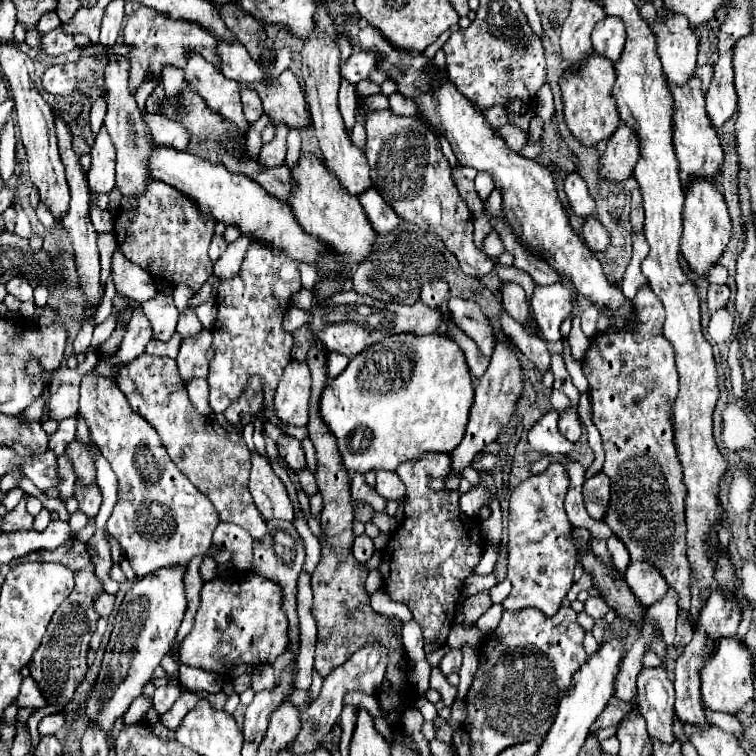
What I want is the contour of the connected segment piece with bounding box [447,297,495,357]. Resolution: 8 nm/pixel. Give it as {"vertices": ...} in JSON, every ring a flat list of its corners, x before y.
{"vertices":[[451,297,447,301,447,313,451,315,453,323,463,329,481,349,485,357,491,357,495,347,495,337,491,335,491,329,487,325,487,317,479,309,475,301,467,301,461,297]]}

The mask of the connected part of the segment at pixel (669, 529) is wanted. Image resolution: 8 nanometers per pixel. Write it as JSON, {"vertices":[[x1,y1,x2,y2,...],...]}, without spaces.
{"vertices":[[641,287,633,299,637,323,625,331,607,331,595,335,595,343,589,345,585,359,581,363,583,373,589,381,589,397,593,405,593,423,601,433,605,463,603,473,611,479,611,501,603,523,607,523,615,537,619,537,631,561,647,561,661,571,667,585,679,595,679,609,689,611,691,601,691,565,687,561,687,523,685,523,685,497,683,473,679,469,679,459,673,445,671,413,667,409,669,401,677,397,679,373,675,371,675,353,671,343,663,337,663,303,649,289]]}

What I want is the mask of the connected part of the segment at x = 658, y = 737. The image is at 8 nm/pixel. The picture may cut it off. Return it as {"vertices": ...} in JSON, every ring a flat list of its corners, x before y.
{"vertices":[[663,667,643,669,637,677,637,707,647,721,649,737,655,741,671,743,673,735,673,709,675,691,669,673]]}

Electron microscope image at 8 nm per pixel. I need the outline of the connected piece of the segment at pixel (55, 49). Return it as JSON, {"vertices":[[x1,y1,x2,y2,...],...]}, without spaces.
{"vertices":[[61,27,53,29,51,33,45,33,43,35,43,53,47,55,63,55,63,53,69,53,73,51,77,45,73,41,71,35,65,35]]}

